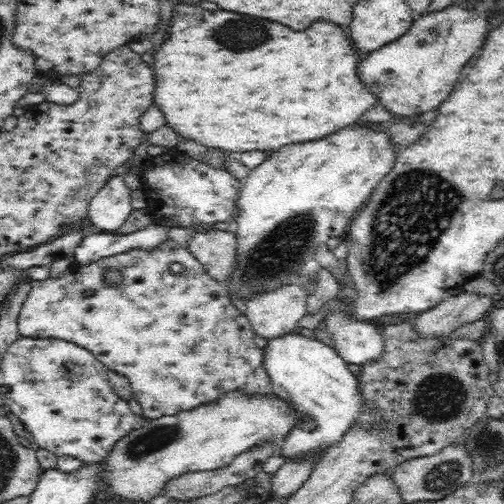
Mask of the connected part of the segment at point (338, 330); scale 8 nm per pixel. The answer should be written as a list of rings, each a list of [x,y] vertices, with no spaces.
[[[345,311],[328,313],[324,328],[332,337],[332,347],[347,363],[365,365],[382,354],[385,342],[381,328],[354,319]]]

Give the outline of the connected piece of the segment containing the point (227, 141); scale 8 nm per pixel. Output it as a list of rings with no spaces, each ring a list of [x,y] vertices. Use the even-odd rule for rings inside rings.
[[[180,2],[173,8],[167,36],[168,38],[156,48],[154,55],[155,63],[152,67],[154,76],[156,76],[154,92],[152,92],[154,104],[164,112],[166,122],[168,122],[166,126],[174,128],[180,136],[196,140],[198,144],[204,144],[204,146],[216,146],[220,150],[240,150],[240,152],[262,150],[266,154],[271,154],[281,149],[280,146],[284,146],[284,144],[308,142],[308,140],[317,141],[328,134],[334,134],[336,130],[344,129],[344,126],[351,126],[378,102],[378,97],[366,88],[366,83],[362,83],[362,79],[358,78],[358,60],[356,60],[354,44],[350,39],[350,31],[342,26],[336,26],[332,22],[326,22],[326,20],[314,22],[314,26],[310,26],[308,30],[294,32],[280,22],[262,20],[262,18],[254,18],[248,14],[236,14],[236,12],[226,12],[226,10],[206,10],[200,6],[194,6],[194,4]]]

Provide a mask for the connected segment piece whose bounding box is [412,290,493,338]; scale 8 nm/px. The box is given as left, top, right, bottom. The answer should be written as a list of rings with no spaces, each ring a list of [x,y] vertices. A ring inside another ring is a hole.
[[[460,290],[460,294],[447,295],[447,297],[436,306],[415,315],[412,320],[412,325],[414,325],[414,329],[422,335],[422,338],[447,337],[453,330],[456,330],[456,328],[460,328],[464,326],[464,324],[468,324],[468,322],[482,319],[484,314],[492,308],[492,298],[490,295],[480,295]]]

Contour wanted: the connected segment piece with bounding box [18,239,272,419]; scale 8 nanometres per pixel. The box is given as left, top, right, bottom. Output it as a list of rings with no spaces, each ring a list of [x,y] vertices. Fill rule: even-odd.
[[[168,239],[156,249],[131,249],[116,255],[108,256],[107,258],[100,258],[85,265],[74,265],[54,278],[50,276],[45,280],[32,281],[30,292],[22,304],[22,310],[18,314],[18,330],[23,336],[38,337],[38,338],[61,338],[68,342],[73,342],[82,348],[90,350],[94,356],[98,358],[107,370],[112,370],[118,374],[128,377],[135,398],[142,405],[143,416],[148,419],[160,418],[170,415],[176,415],[182,411],[189,411],[197,406],[216,401],[223,394],[230,392],[243,392],[246,395],[270,395],[271,393],[271,380],[269,374],[263,367],[263,349],[260,349],[254,344],[254,327],[250,324],[248,317],[245,313],[238,310],[232,303],[229,297],[228,285],[226,282],[220,282],[212,278],[202,266],[202,263],[196,259],[188,250],[182,248]],[[179,262],[183,266],[183,273],[174,276],[170,271],[170,264]],[[106,270],[117,270],[121,276],[120,284],[110,285],[104,281],[104,272]],[[93,289],[94,292],[90,296],[85,296],[86,290]]]

